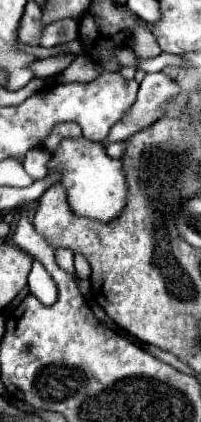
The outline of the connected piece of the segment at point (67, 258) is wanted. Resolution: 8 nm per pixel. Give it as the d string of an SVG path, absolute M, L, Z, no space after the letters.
M58 248L58 250L56 250L56 262L58 262L62 268L66 268L66 272L74 274L74 254L72 254L72 250L68 250L68 248Z

